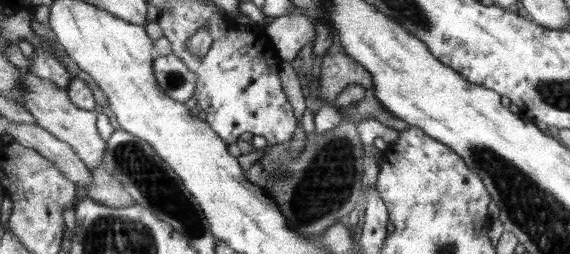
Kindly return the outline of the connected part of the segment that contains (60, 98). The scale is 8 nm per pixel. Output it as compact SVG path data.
M22 69L22 82L26 84L26 89L24 89L24 95L18 97L18 101L34 115L36 125L68 143L89 169L102 166L106 140L98 132L97 113L74 105L68 97L67 89L58 89L54 83L40 79L26 69Z

